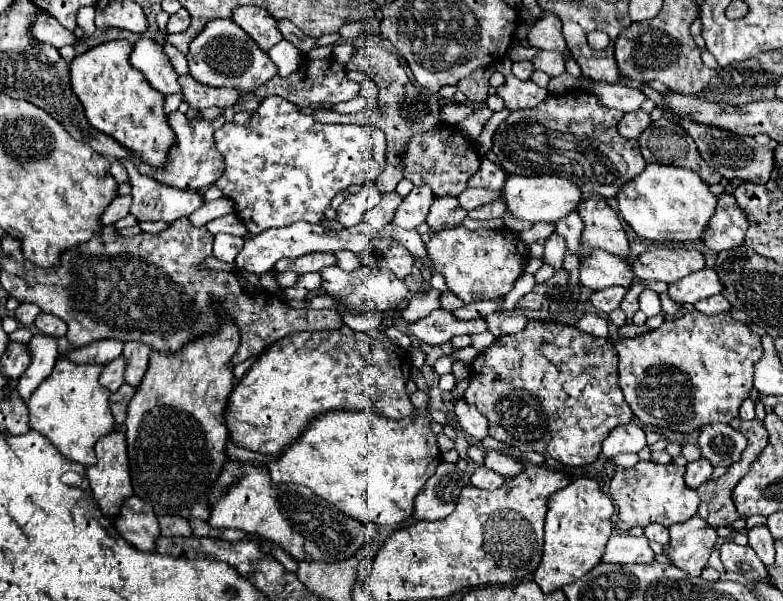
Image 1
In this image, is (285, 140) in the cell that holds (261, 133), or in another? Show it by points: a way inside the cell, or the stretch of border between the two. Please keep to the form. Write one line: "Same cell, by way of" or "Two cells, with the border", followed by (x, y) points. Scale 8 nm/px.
Same cell, by way of (275, 134)

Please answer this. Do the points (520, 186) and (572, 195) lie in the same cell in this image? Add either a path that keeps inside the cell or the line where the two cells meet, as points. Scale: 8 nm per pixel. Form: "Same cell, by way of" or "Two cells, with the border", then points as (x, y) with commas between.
Same cell, by way of (563, 193)

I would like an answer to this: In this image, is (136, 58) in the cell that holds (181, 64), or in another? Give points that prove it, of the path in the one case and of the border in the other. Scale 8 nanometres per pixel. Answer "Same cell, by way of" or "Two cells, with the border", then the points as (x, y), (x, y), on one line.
Two cells, with the border (164, 45), (164, 52), (167, 54), (168, 60), (171, 62), (172, 68), (175, 69), (178, 76)

